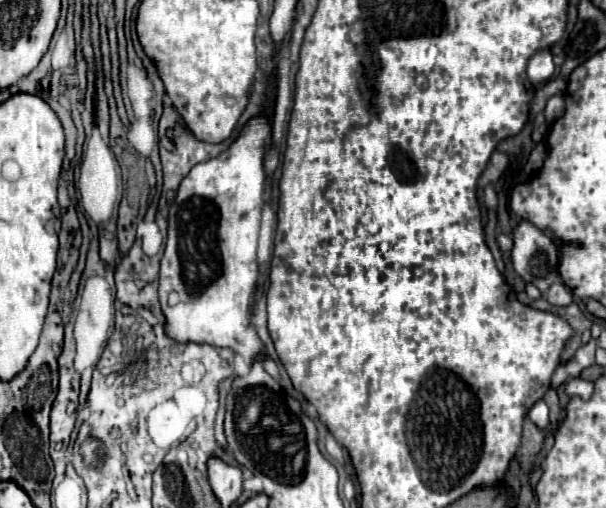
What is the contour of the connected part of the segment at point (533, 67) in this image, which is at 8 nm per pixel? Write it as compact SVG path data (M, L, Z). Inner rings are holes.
M550 50L537 51L529 59L527 75L529 75L529 81L533 85L539 85L539 83L549 81L553 77L553 71L555 71L555 63L553 63L553 55L551 55Z

